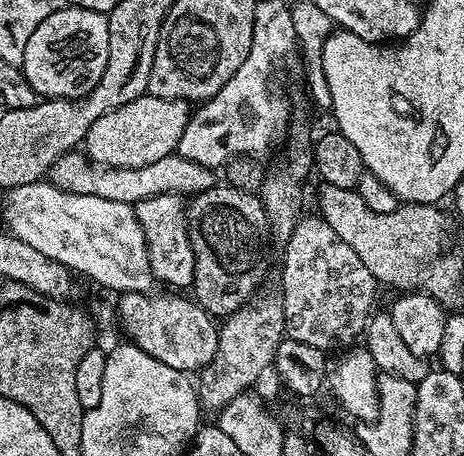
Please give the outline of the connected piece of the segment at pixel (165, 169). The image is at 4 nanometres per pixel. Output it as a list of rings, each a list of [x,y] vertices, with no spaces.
[[[75,149],[56,160],[48,172],[48,179],[49,182],[55,183],[60,189],[70,193],[108,197],[110,201],[124,201],[133,205],[142,199],[164,193],[183,197],[199,195],[201,191],[215,186],[214,175],[215,172],[211,168],[186,159],[177,153],[160,157],[160,161],[152,161],[152,165],[144,165],[140,169],[120,169],[119,167],[103,167],[101,163],[94,163],[89,155]]]

